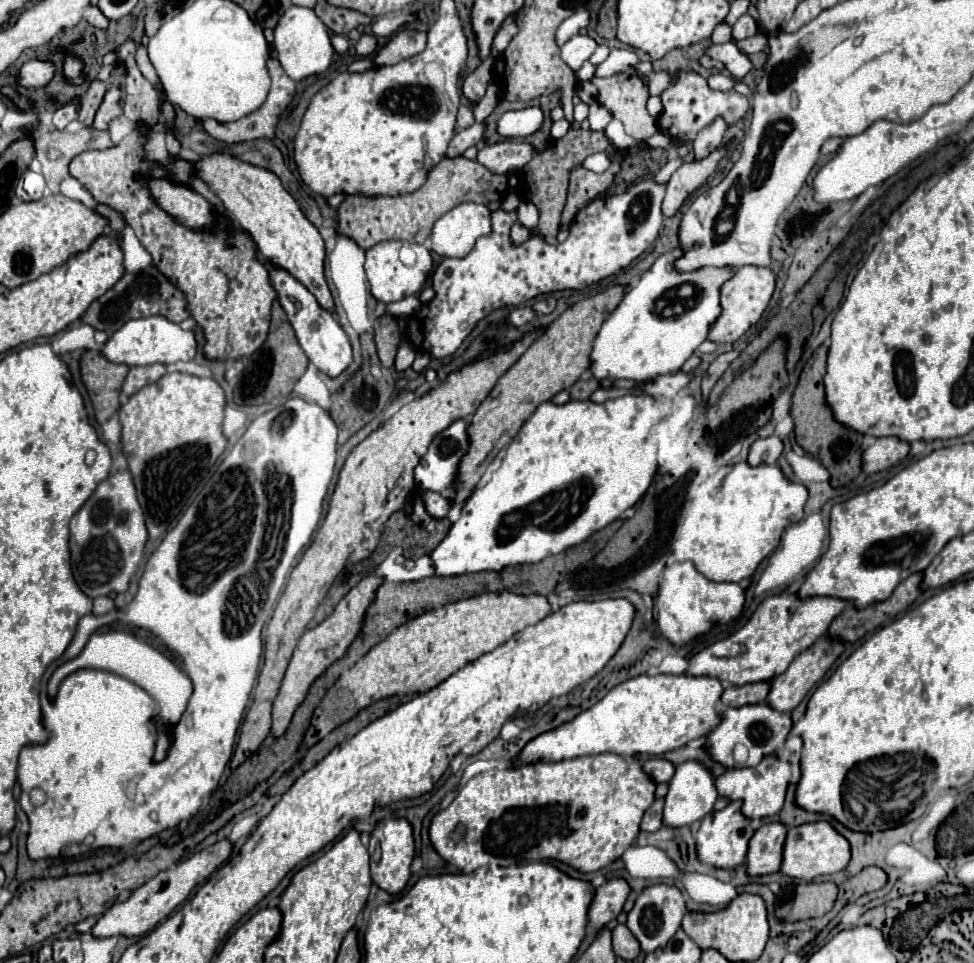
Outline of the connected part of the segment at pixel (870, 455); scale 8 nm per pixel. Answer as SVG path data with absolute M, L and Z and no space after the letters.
M880 437L880 439L876 439L876 443L872 447L868 447L864 451L862 471L866 475L872 475L878 471L890 469L892 465L896 465L906 458L908 449L910 449L910 445L896 437Z

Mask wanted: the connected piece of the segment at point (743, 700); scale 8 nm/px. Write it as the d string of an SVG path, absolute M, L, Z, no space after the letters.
M760 681L760 685L726 685L722 693L722 705L726 703L728 707L742 707L748 703L764 703L770 693L770 683Z

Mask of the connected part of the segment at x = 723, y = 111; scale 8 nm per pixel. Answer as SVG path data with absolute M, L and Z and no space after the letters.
M678 71L674 73L674 81L670 87L666 87L660 93L662 99L662 113L656 119L656 125L672 139L676 141L676 153L680 159L684 159L690 151L690 143L696 139L696 133L700 129L708 127L716 117L724 117L728 125L734 125L736 121L742 121L750 111L750 101L736 93L736 91L714 91L710 89L708 81L700 77L694 71Z

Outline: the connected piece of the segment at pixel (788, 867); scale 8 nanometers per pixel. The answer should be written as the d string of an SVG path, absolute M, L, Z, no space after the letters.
M816 821L816 823L804 823L804 825L788 829L780 871L788 877L812 881L820 875L842 871L848 865L848 861L850 861L848 839L844 835L840 835L828 821Z

